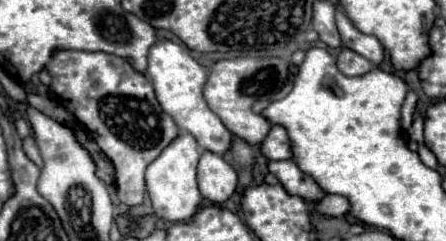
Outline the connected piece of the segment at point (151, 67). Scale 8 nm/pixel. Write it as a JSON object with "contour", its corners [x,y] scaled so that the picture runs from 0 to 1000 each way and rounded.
{"contour":[[[354,166],[332,224],[332,324],[341,324],[345,373],[350,373],[350,407],[359,415],[359,440],[368,448],[368,465],[377,465],[399,531],[408,548],[422,548],[439,573],[439,589],[480,639],[502,647],[516,606],[520,606],[520,556],[516,539],[498,515],[498,498],[466,448],[462,415],[457,415],[457,357],[466,340],[466,299],[399,183],[381,174],[381,166]]]}

